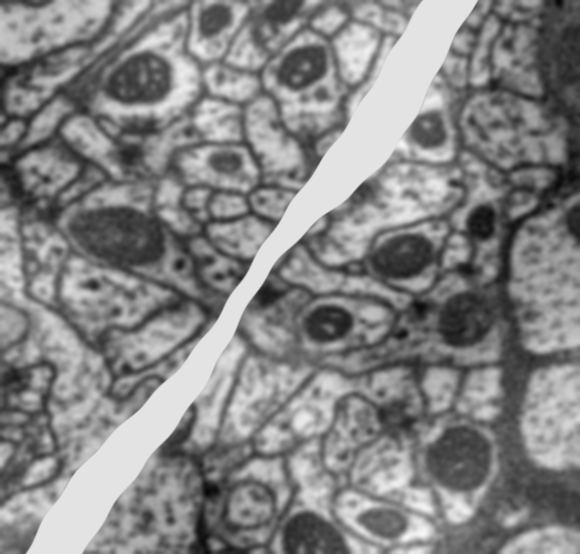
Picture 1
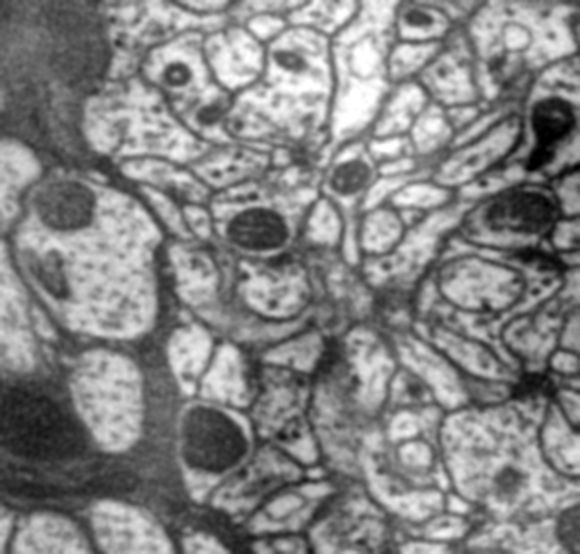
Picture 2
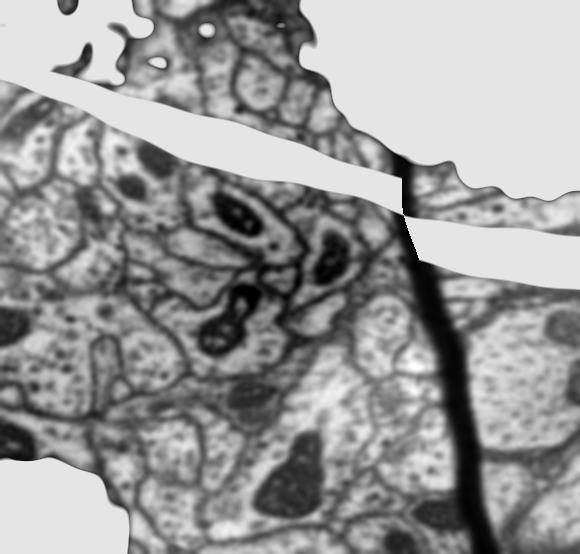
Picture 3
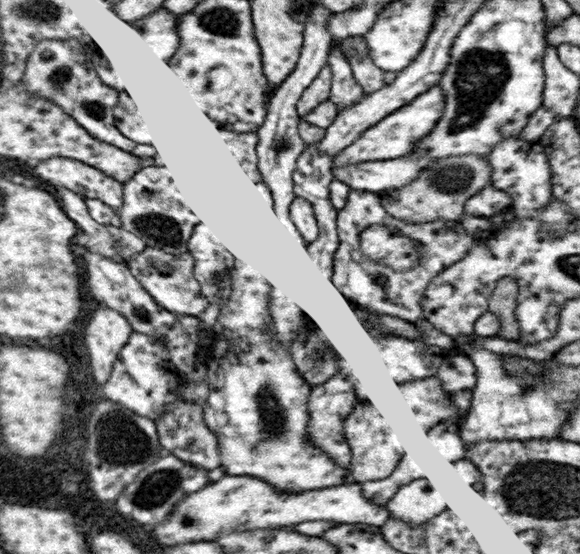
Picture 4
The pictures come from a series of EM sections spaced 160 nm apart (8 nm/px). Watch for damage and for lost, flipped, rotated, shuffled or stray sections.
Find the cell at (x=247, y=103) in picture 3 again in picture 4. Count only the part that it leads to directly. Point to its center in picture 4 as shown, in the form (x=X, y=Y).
(x=395, y=39)

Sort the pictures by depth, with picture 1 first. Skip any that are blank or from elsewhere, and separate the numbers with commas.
1, 2, 4, 3

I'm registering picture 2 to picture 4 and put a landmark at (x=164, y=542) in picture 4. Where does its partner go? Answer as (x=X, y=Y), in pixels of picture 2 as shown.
(x=270, y=540)

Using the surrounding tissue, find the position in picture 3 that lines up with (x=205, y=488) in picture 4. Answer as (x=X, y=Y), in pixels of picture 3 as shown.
(x=360, y=540)

